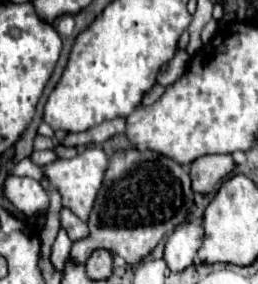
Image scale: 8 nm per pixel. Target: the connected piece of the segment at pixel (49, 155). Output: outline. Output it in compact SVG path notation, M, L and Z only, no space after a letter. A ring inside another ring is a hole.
M41 150L41 152L33 152L33 154L31 154L31 160L33 160L35 164L45 166L45 164L49 164L49 162L59 160L59 156L57 156L53 150Z

